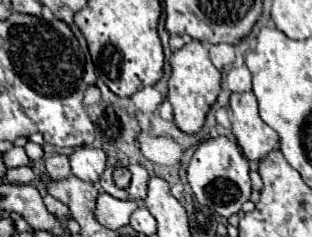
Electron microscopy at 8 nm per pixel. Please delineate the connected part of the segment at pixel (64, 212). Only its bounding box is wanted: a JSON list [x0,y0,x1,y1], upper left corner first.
[43,195,69,219]

